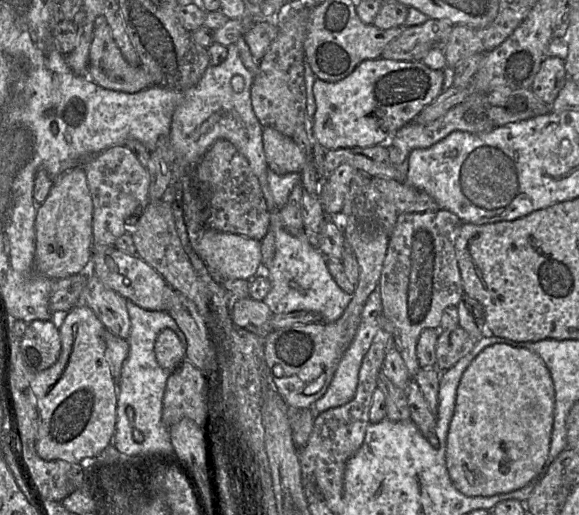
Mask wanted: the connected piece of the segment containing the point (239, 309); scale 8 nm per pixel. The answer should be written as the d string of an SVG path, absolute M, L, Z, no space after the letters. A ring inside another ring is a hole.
M251 297L233 300L230 305L232 323L260 337L265 337L269 332L276 331L269 328L269 319L272 314L263 301L258 301Z

